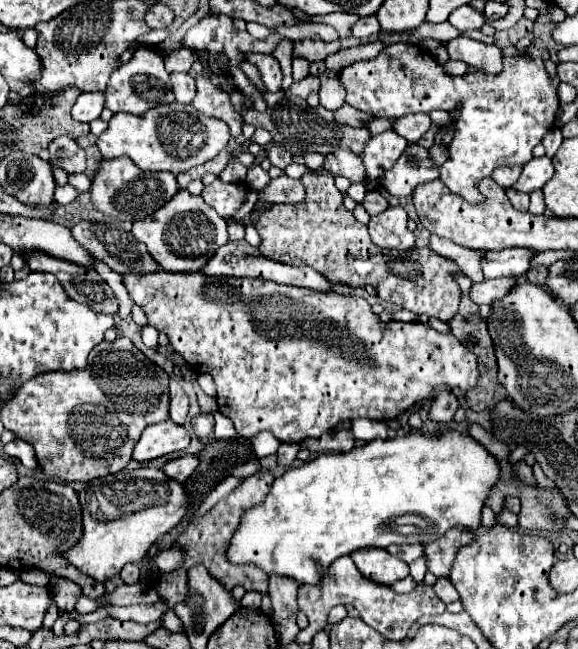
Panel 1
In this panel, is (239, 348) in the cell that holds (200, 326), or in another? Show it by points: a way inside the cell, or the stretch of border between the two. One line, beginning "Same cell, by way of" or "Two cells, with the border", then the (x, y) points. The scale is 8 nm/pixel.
Same cell, by way of (218, 339)

